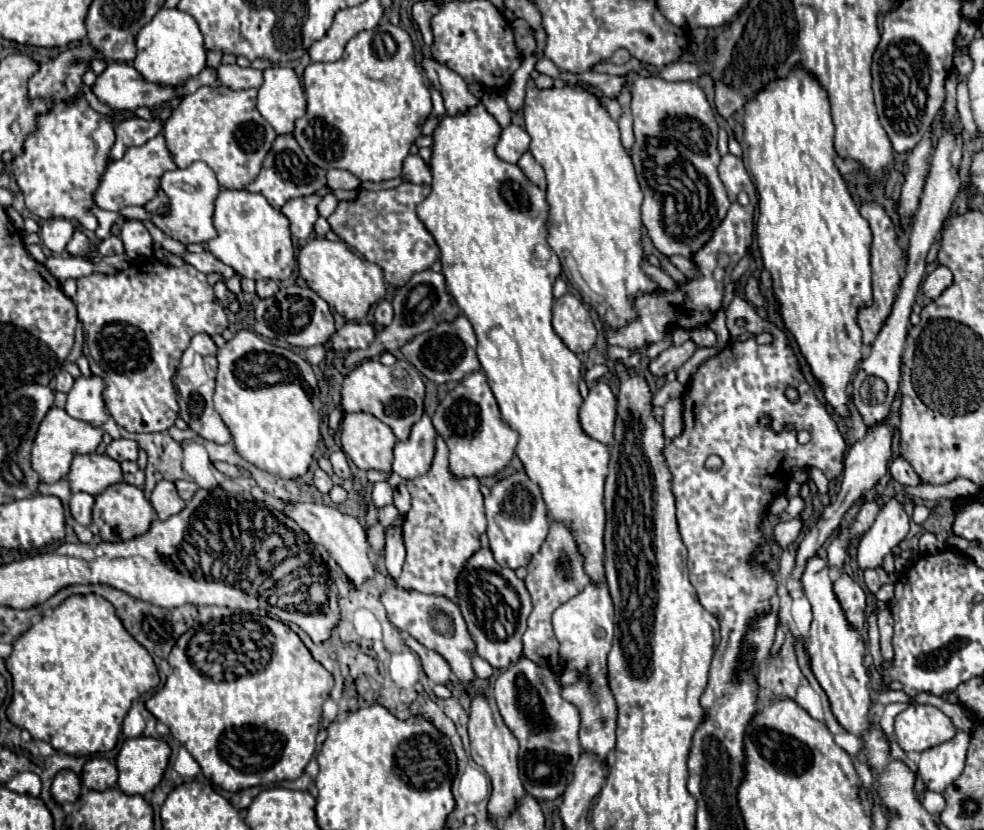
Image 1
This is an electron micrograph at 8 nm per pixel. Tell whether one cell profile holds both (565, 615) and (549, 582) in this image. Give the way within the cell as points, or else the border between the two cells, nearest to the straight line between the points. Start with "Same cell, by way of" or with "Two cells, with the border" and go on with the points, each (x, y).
Two cells, with the border (565, 669), (564, 659), (560, 656), (560, 643), (554, 634), (552, 614), (562, 604), (566, 604), (568, 600), (580, 594), (591, 581)

